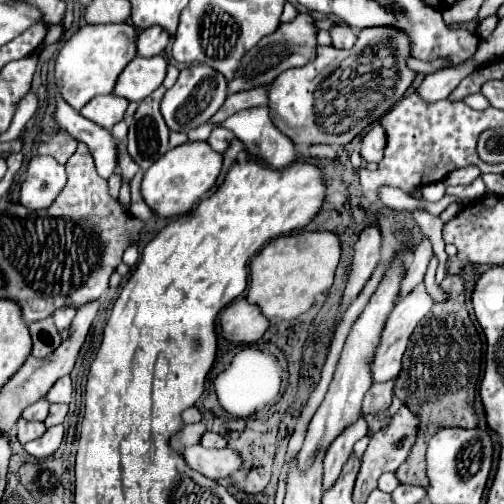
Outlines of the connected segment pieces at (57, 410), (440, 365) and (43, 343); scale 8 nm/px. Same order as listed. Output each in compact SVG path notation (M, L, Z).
M58 403L50 405L50 413L48 413L46 421L44 421L44 423L46 423L46 427L52 427L52 425L60 425L60 423L64 421L66 413L68 413L68 405L58 405Z
M446 277L440 287L448 299L442 303L434 301L428 317L424 317L424 321L420 321L420 325L414 329L412 341L408 343L408 349L402 357L402 371L394 383L394 395L400 397L404 405L418 415L420 421L416 443L408 459L396 469L396 479L402 485L426 487L426 445L430 437L438 433L438 429L474 429L478 423L474 395L482 365L482 341L464 305L464 279Z
M46 317L42 321L36 321L32 325L28 325L30 335L32 335L32 355L34 357L46 357L50 355L60 343L60 333L52 321L52 317Z

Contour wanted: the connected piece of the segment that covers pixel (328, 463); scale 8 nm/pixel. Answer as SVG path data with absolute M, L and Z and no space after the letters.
M364 415L360 417L360 421L356 425L352 425L352 429L346 429L334 443L332 443L332 449L328 449L326 457L324 457L324 477L322 477L322 483L324 483L324 491L328 491L336 479L340 477L342 473L342 467L346 465L346 461L350 459L352 455L352 447L358 439L362 439L366 435L368 427L366 427L366 421L364 421Z

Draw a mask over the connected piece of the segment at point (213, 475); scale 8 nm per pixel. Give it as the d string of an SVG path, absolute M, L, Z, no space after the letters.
M190 445L190 447L184 447L180 455L184 457L186 465L192 471L214 481L228 477L232 471L240 467L240 455L228 447L204 449L202 445Z

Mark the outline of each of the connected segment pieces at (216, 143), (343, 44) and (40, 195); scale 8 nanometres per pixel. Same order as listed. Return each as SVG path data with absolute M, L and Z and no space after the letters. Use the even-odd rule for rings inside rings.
M214 127L212 133L210 133L210 137L208 137L208 145L216 153L224 153L232 139L234 139L234 133L230 129L226 129L226 127Z
M346 25L330 29L330 35L332 35L332 41L334 41L336 49L352 49L352 45L356 43L356 35Z
M34 155L28 163L20 203L28 209L46 209L66 185L66 171L54 157Z

